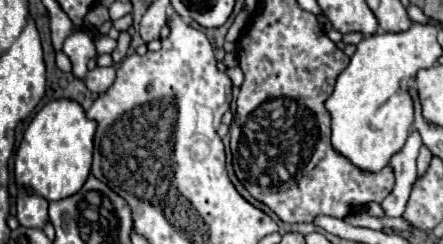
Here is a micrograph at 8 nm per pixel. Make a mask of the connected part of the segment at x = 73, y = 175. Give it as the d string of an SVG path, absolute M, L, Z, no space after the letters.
M50 100L36 112L16 150L16 182L24 188L32 188L32 192L38 192L46 200L62 200L72 196L78 188L82 188L90 174L94 132L96 122L86 118L84 108L76 100Z

